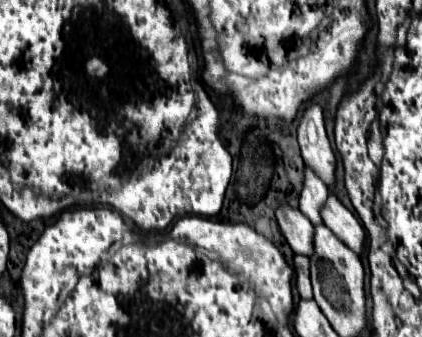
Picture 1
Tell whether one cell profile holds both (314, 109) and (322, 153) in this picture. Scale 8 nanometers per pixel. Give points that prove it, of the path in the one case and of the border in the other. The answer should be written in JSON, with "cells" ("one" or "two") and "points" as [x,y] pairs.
{"cells":"one","points":[[321,136]]}

